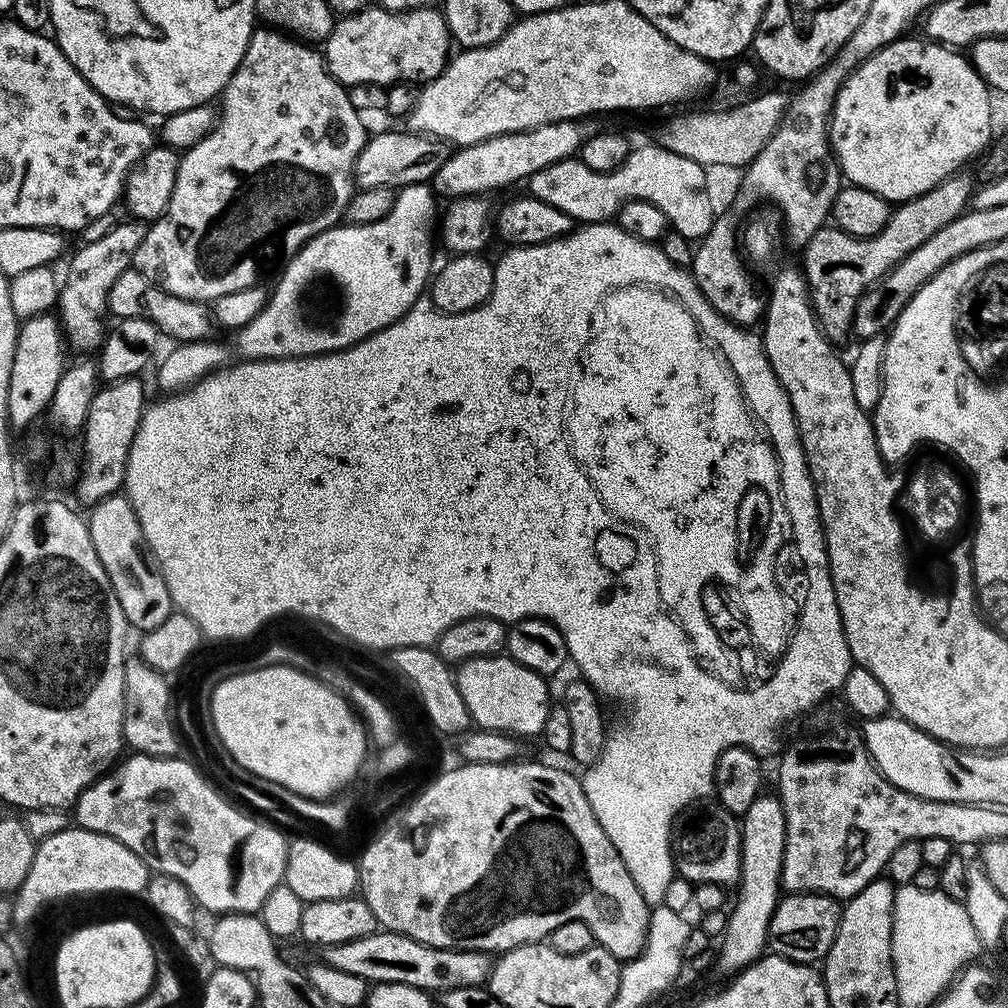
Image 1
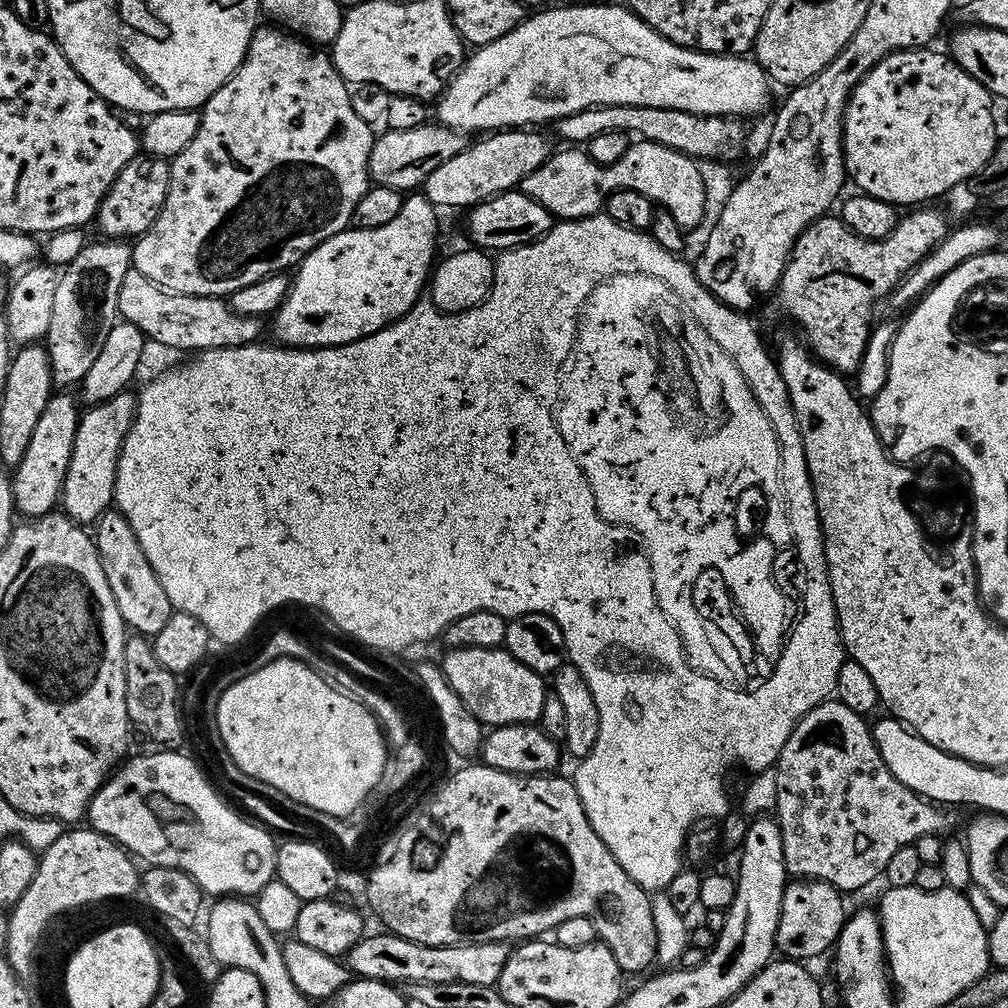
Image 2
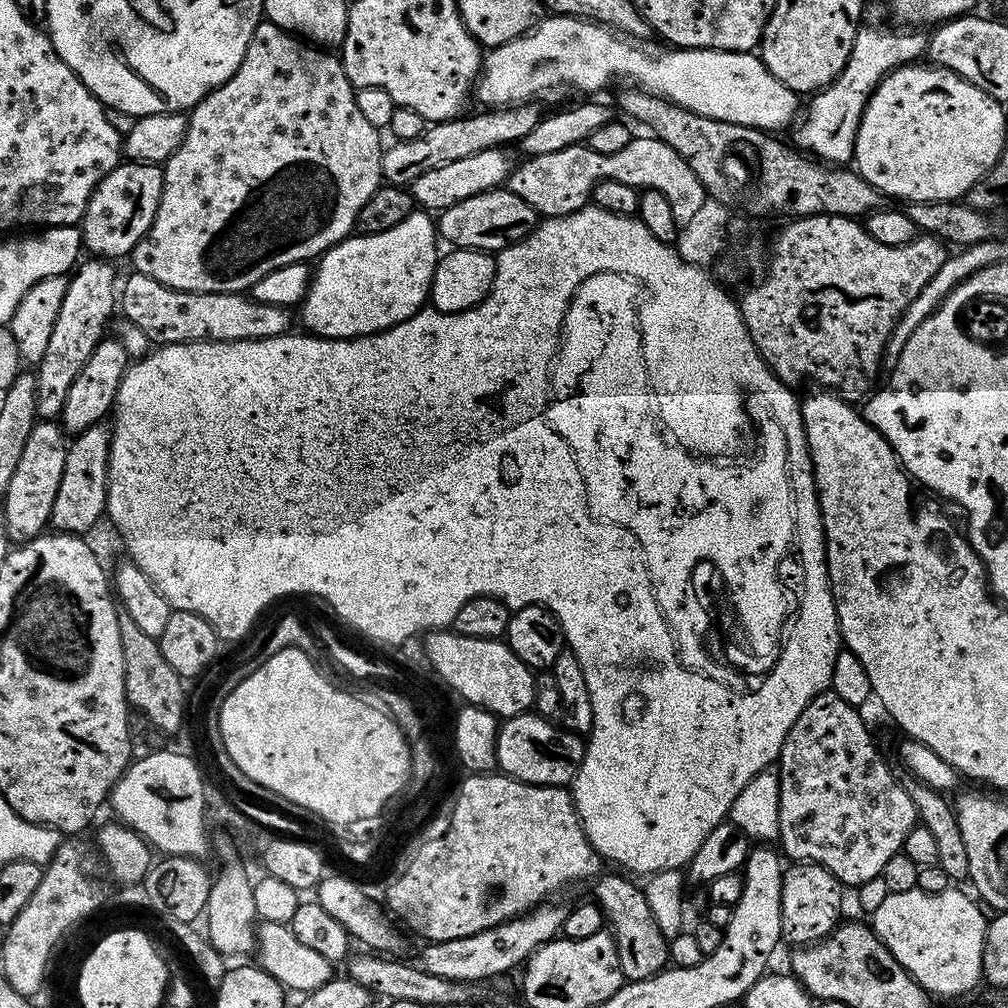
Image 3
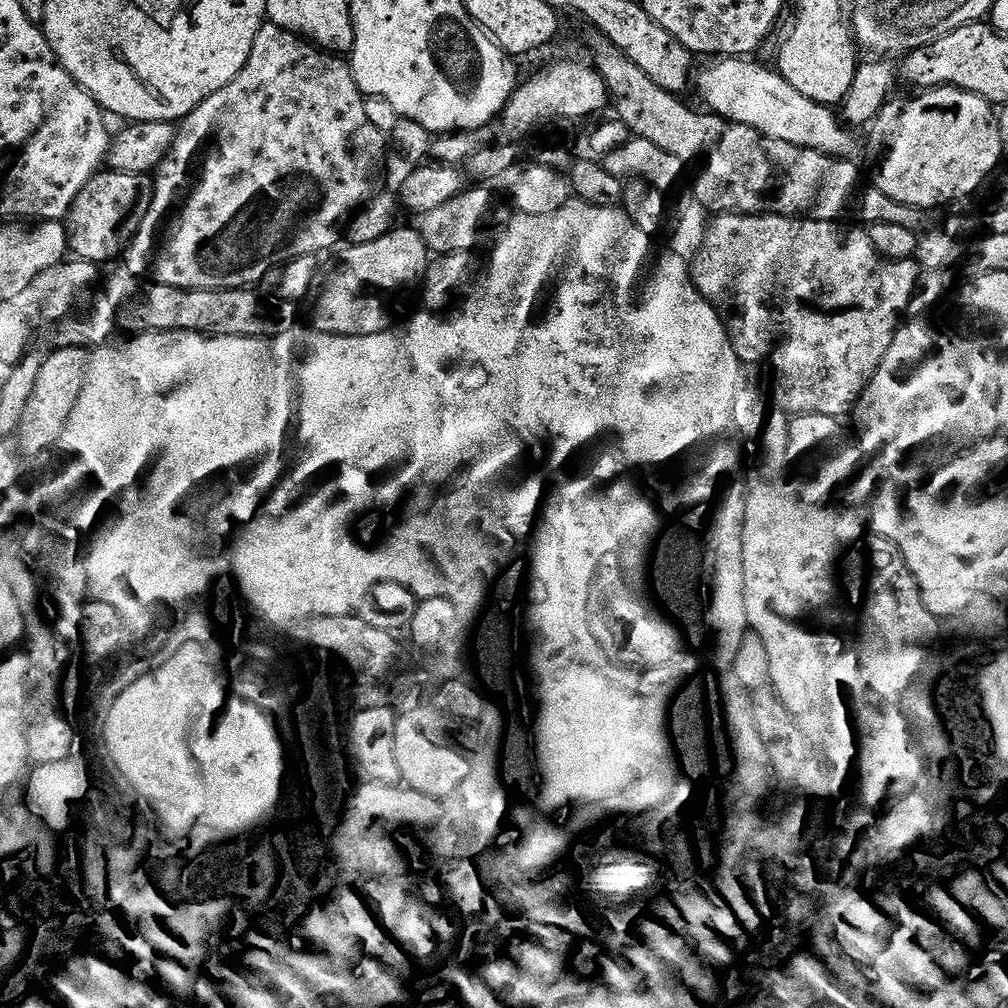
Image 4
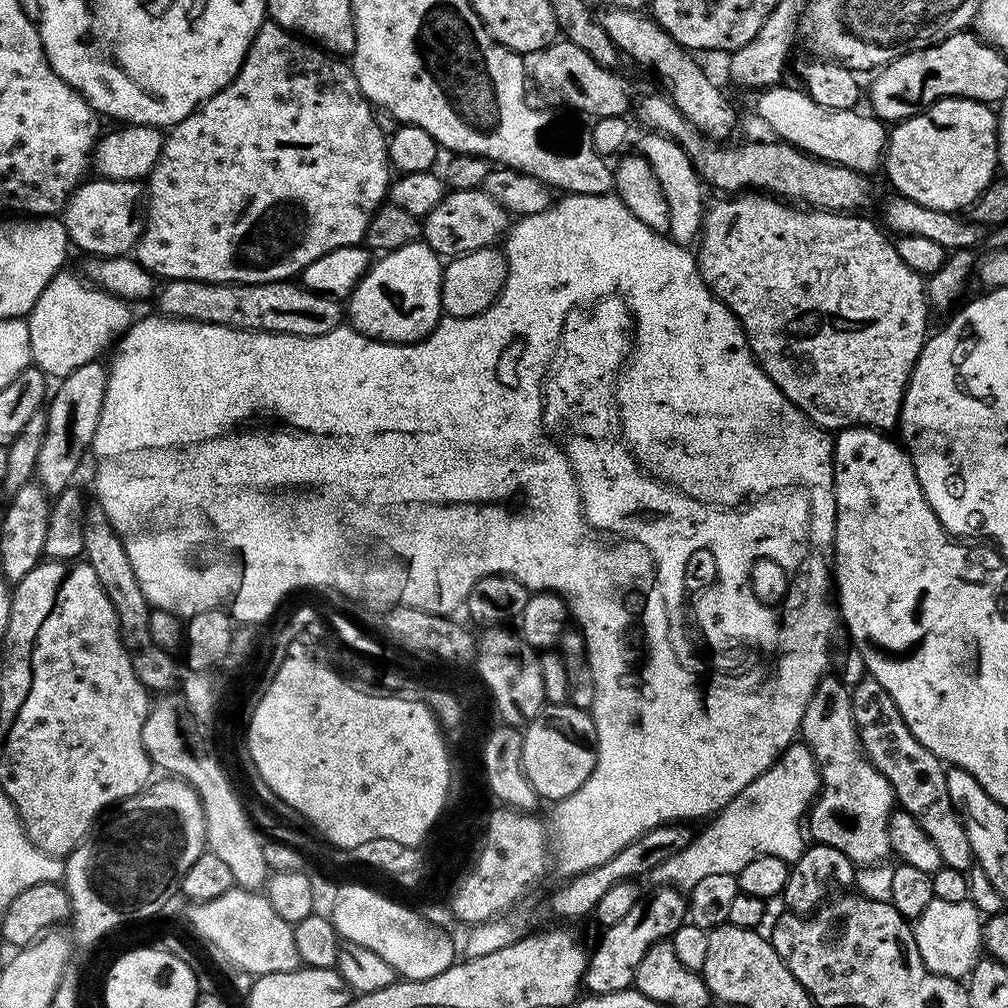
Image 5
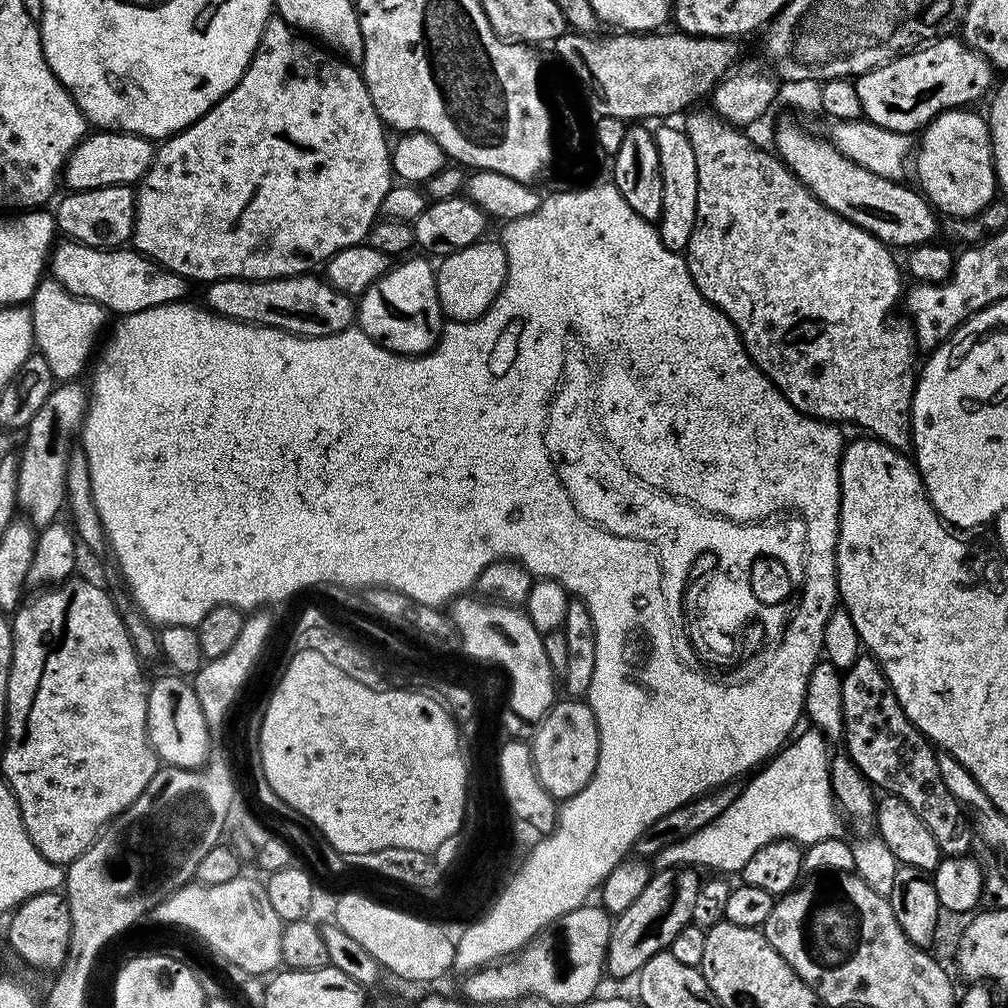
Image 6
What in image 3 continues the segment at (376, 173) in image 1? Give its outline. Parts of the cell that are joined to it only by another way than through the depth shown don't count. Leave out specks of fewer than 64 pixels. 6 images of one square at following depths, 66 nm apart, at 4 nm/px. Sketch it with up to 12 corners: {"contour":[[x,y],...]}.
{"contour":[[536,102],[429,123],[383,149],[380,175],[418,174],[515,145],[542,119]]}

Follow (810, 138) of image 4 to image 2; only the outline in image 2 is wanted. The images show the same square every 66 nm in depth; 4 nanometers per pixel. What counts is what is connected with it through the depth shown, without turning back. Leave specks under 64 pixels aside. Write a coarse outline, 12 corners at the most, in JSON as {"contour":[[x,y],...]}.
{"contour":[[631,8],[529,15],[435,105],[465,134],[629,104],[756,116],[755,59]]}

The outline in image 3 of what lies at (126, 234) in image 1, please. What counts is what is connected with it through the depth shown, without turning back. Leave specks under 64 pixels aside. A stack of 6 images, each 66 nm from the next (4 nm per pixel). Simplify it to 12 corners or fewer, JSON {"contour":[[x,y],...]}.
{"contour":[[104,258],[68,276],[34,372],[36,415],[59,417],[118,308]]}

